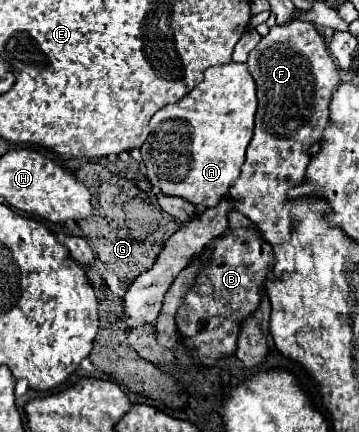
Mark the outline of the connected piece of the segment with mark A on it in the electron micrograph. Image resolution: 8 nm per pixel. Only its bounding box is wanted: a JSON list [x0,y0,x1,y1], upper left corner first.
[140,62,256,208]

